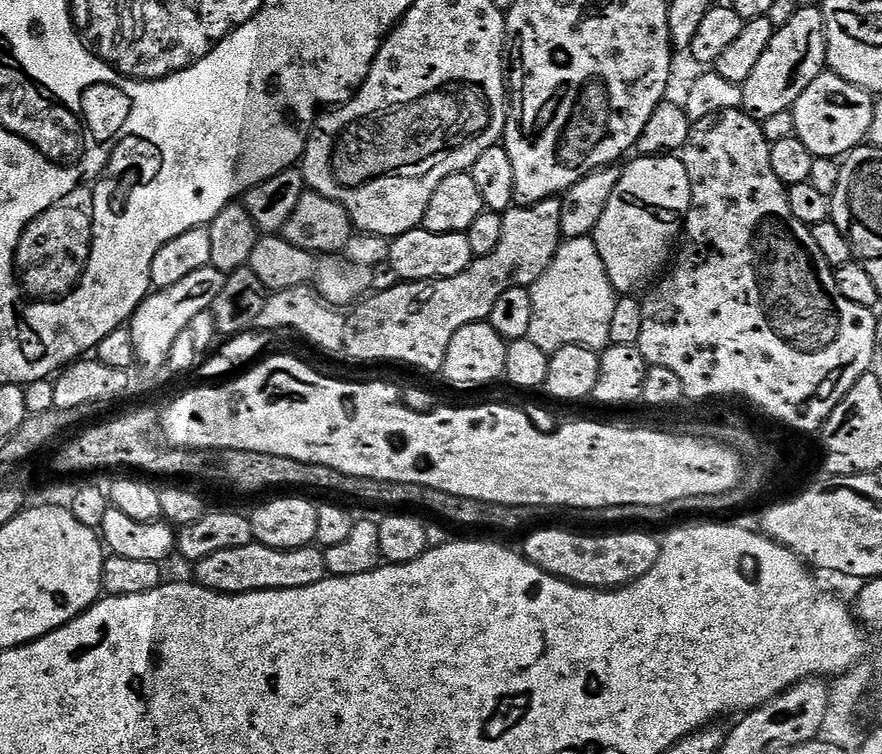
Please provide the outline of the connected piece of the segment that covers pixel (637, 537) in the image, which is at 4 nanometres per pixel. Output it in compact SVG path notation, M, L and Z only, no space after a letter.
M540 528L524 540L522 551L534 566L546 570L559 580L569 580L583 588L623 588L642 578L654 562L658 562L661 541L655 540L648 530L612 532L609 536L579 536L560 528Z

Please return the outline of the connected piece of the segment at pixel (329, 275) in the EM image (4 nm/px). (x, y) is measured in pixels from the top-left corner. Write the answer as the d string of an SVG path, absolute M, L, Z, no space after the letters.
M268 234L257 239L256 249L251 254L248 264L254 270L254 274L258 274L258 278L262 279L263 284L274 292L292 288L298 282L310 282L311 287L318 293L319 299L329 305L342 306L340 304L348 303L351 305L357 299L357 269L336 254L303 252L300 248L290 246L290 242L286 242L283 238Z

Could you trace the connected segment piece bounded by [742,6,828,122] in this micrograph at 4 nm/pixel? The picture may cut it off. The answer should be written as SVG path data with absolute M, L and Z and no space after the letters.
M797 7L786 26L776 29L770 46L754 66L750 78L743 84L742 110L755 120L763 122L773 114L782 114L795 105L796 99L825 71L828 58L828 35L824 33L824 14L819 7Z

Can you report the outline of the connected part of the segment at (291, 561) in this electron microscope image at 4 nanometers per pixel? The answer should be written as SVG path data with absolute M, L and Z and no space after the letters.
M259 542L230 550L218 550L218 554L210 554L195 561L194 568L196 568L195 583L215 592L227 592L229 596L237 596L243 592L314 586L314 582L328 576L324 553L319 547L271 548Z

